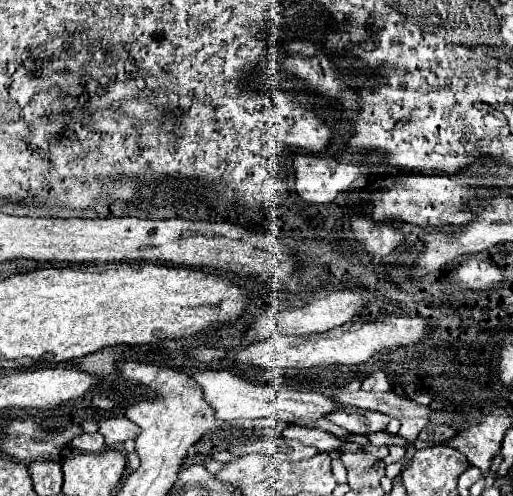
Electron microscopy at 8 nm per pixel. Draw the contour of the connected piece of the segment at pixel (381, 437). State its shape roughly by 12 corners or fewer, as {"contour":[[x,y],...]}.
{"contour":[[386,432],[367,435],[374,446],[407,446],[401,436],[390,436]]}

